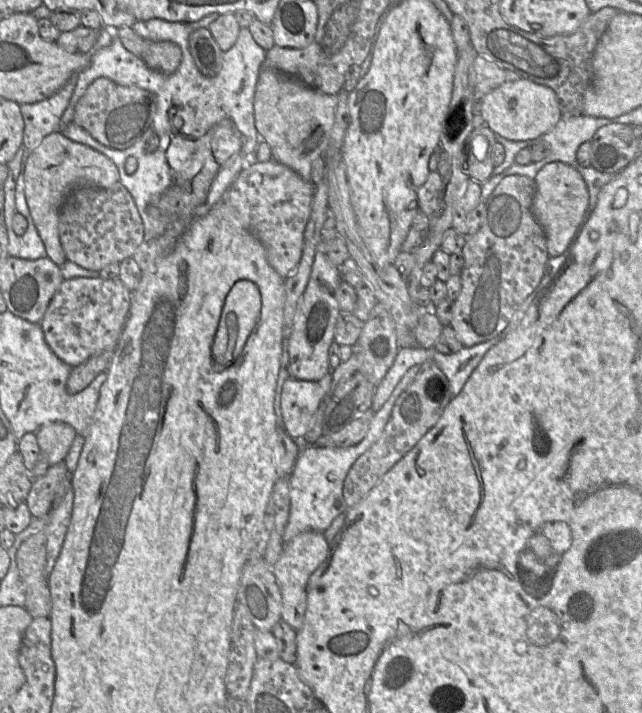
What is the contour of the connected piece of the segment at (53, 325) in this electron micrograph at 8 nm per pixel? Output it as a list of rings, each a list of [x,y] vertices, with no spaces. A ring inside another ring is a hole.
[[[75,277],[63,280],[40,321],[47,345],[72,368],[103,351],[114,350],[127,320],[130,294],[120,279]]]

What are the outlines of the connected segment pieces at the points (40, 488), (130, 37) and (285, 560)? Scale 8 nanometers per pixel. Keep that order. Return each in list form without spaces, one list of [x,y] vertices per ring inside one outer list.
[[[60,462],[56,465],[50,465],[43,476],[33,480],[25,499],[32,519],[42,518],[50,512],[57,486],[68,474],[67,466],[64,462]]]
[[[114,27],[123,47],[143,60],[152,70],[173,74],[180,66],[182,52],[170,41],[151,41],[140,37],[131,27]]]
[[[303,532],[285,545],[280,558],[272,566],[282,597],[282,619],[295,631],[298,631],[304,622],[309,578],[326,559],[329,547],[330,545],[325,539],[323,532]]]

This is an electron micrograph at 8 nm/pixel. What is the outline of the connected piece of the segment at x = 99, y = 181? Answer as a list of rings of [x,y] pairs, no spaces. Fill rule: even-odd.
[[[54,132],[46,136],[41,144],[29,153],[24,182],[27,205],[45,246],[47,257],[61,266],[67,259],[59,238],[58,218],[67,196],[80,186],[110,188],[119,182],[119,171],[115,163],[102,153],[69,140],[61,132]]]

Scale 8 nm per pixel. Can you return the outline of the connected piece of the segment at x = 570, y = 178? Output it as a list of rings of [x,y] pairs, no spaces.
[[[560,161],[545,165],[537,173],[534,182],[532,213],[545,233],[549,256],[562,255],[574,243],[584,224],[584,215],[589,205],[587,185],[575,168]]]

